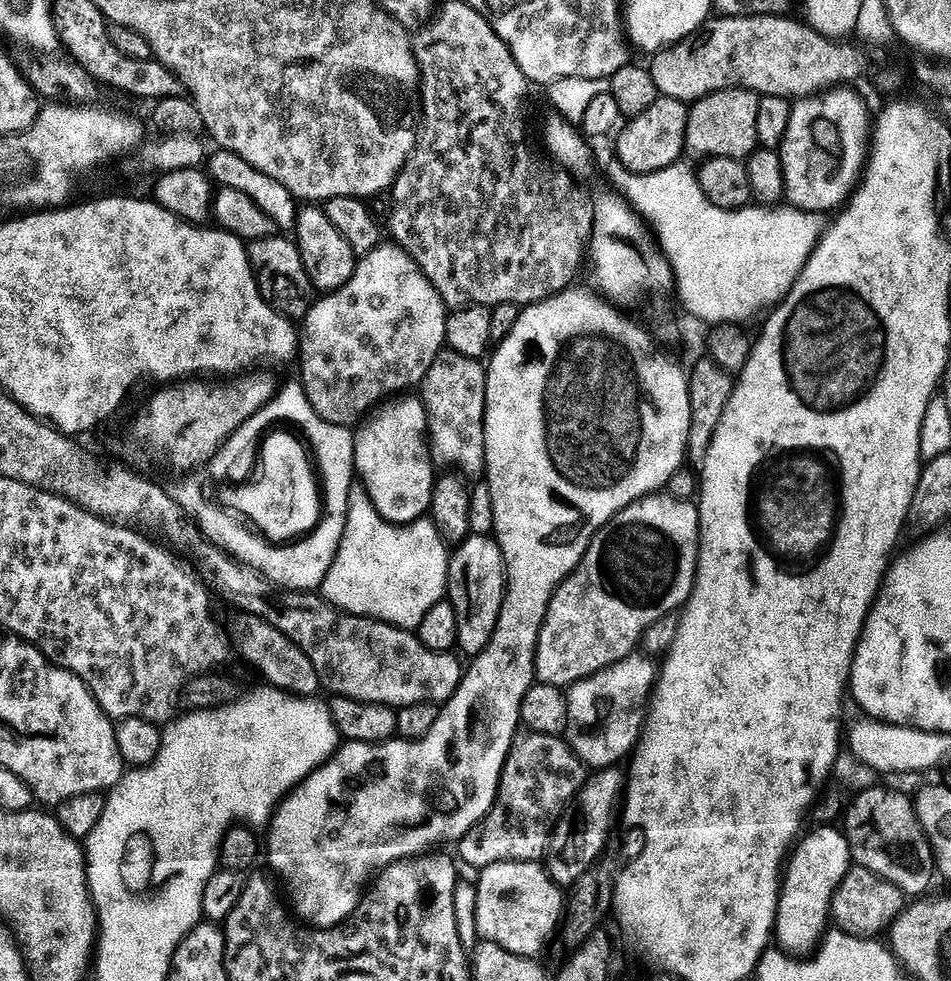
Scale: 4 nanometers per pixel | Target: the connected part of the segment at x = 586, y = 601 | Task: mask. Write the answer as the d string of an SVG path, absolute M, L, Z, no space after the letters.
M649 499L639 509L636 524L622 529L597 556L587 557L582 568L584 580L569 578L553 594L536 647L539 683L568 690L592 676L599 676L633 655L653 626L679 613L692 597L700 563L700 510L687 500L660 499Z

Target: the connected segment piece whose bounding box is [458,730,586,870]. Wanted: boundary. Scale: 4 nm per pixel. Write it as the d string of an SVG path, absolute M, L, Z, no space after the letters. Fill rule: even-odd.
M531 730L517 735L500 779L496 805L483 824L459 841L459 859L463 863L483 870L511 860L540 862L549 855L558 825L586 783L586 766L566 741L559 736L543 736Z

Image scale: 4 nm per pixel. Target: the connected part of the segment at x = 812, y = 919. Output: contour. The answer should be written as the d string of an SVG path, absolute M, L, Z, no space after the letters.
M834 826L819 827L812 835L805 835L799 841L800 846L795 847L782 878L780 905L776 911L775 943L796 958L817 951L830 924L833 896L853 863L843 831Z

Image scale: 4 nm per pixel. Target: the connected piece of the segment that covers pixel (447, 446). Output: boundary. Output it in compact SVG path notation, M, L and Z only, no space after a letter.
M463 358L451 359L436 363L422 385L434 460L437 465L449 464L452 467L449 469L459 470L465 477L483 477L486 472L486 372Z

